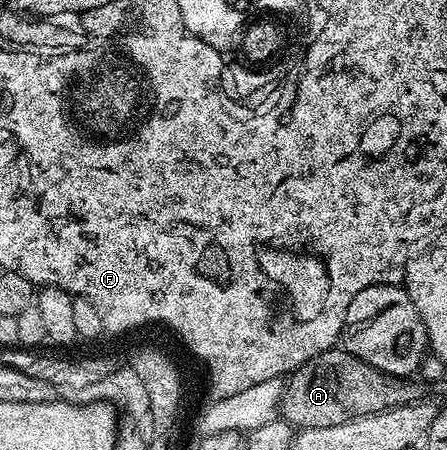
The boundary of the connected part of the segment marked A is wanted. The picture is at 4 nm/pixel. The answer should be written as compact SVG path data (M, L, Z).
M336 347L315 356L290 374L284 384L280 414L285 421L300 430L333 427L428 397L425 381L391 376L353 356L346 348Z

